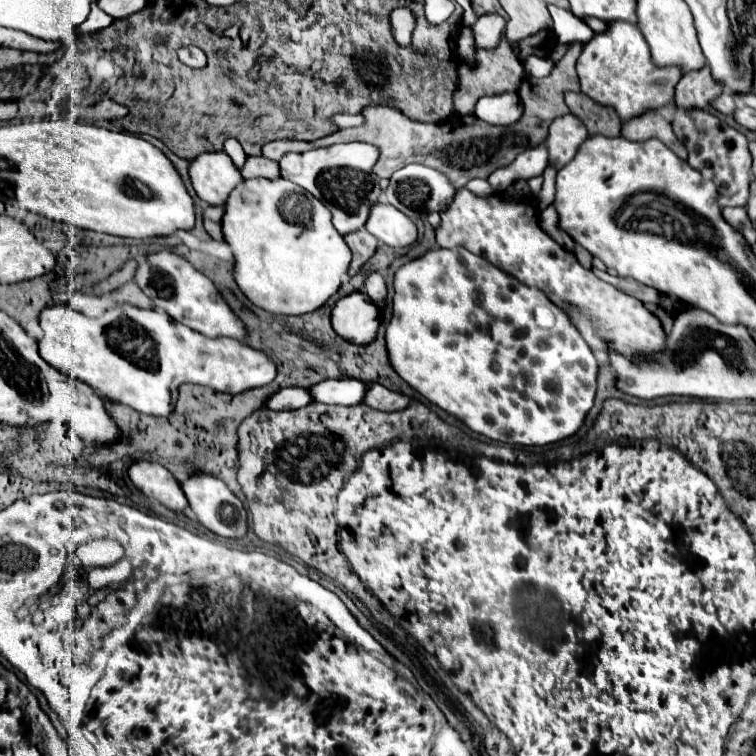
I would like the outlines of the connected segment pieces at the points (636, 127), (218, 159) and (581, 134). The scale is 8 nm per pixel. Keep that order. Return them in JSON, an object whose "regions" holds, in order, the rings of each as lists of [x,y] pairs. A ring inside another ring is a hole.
{"regions":[[[[648,111],[640,117],[634,117],[622,125],[622,137],[628,141],[648,141],[648,139],[660,139],[666,143],[678,157],[686,159],[688,151],[686,147],[676,139],[672,125],[658,113],[658,111]]],[[[200,153],[190,161],[188,175],[192,189],[208,205],[224,205],[230,191],[244,181],[226,153]]],[[[572,113],[554,119],[554,123],[548,129],[548,165],[560,169],[566,165],[566,161],[574,159],[574,153],[582,145],[582,141],[588,137],[582,121],[574,117]]]]}

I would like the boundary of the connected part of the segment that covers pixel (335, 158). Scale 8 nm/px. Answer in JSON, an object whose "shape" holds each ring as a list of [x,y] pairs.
{"shape":[[[340,143],[324,149],[312,149],[306,153],[286,153],[278,161],[280,177],[300,185],[322,201],[330,213],[334,227],[340,235],[358,231],[364,227],[368,213],[378,203],[380,179],[372,173],[372,165],[378,161],[378,149],[368,143]]]}

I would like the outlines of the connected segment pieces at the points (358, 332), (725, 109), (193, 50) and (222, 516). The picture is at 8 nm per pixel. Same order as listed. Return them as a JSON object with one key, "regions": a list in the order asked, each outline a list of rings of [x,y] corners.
{"regions":[[[[360,291],[342,297],[332,309],[332,329],[346,341],[366,345],[378,331],[378,309]]],[[[728,93],[718,95],[718,97],[710,103],[710,107],[712,107],[712,109],[716,109],[716,111],[720,111],[722,115],[730,115],[730,113],[732,113],[732,109],[736,109],[734,99],[732,99],[732,97],[728,97]]],[[[196,46],[180,48],[178,50],[178,58],[184,65],[196,69],[203,68],[208,61],[206,53]]],[[[200,473],[194,477],[188,477],[184,483],[180,483],[184,495],[188,497],[188,503],[198,519],[200,525],[204,525],[208,531],[220,535],[220,537],[244,537],[246,535],[246,511],[242,507],[242,501],[228,489],[224,481],[210,473]]]]}

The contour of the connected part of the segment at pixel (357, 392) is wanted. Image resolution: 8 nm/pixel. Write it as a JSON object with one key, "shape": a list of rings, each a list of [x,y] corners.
{"shape":[[[326,379],[308,389],[312,401],[324,405],[358,405],[364,399],[366,383],[358,379]]]}

